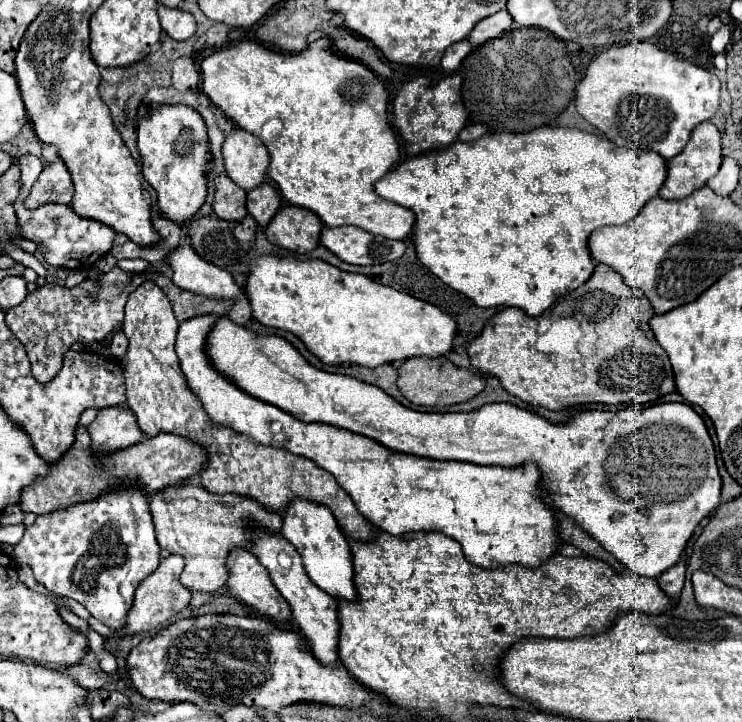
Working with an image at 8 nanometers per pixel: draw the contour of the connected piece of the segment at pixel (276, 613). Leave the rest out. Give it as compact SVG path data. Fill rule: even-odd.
M234 550L228 556L228 568L228 592L234 598L242 600L260 614L266 614L278 624L286 624L292 618L288 602L276 590L268 576L268 570L258 562L254 554L248 550Z

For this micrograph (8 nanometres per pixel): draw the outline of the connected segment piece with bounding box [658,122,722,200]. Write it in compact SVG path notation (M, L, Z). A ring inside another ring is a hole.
M712 122L698 124L692 130L690 140L684 146L684 150L666 162L666 180L664 180L658 196L668 198L668 200L682 200L682 198L690 196L694 190L702 188L708 182L708 178L712 178L718 172L718 168L722 164L722 152L720 150L722 150L720 130Z

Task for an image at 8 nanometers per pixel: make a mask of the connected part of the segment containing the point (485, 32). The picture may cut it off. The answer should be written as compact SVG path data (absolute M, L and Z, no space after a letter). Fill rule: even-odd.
M504 10L504 12L496 12L496 14L492 14L492 16L480 20L480 24L476 24L476 28L468 34L466 40L468 40L470 44L478 46L478 44L484 44L484 42L488 42L488 40L492 40L492 38L498 38L500 34L504 34L504 32L510 30L512 26L514 26L514 22L512 22L512 18L508 16L506 10Z

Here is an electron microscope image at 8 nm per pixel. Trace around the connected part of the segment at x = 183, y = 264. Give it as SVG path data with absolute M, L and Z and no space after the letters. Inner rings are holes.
M188 244L168 252L166 262L172 268L172 282L184 290L214 298L236 298L240 294L230 272L202 260Z

